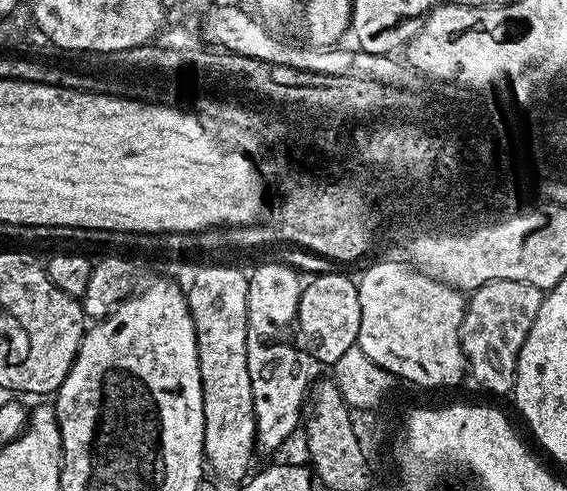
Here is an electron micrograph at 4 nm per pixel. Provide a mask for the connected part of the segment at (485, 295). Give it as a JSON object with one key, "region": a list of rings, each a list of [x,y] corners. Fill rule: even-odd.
{"region":[[[493,280],[470,294],[459,342],[468,374],[489,392],[508,396],[514,390],[520,349],[532,330],[544,296],[544,290],[516,280]]]}

